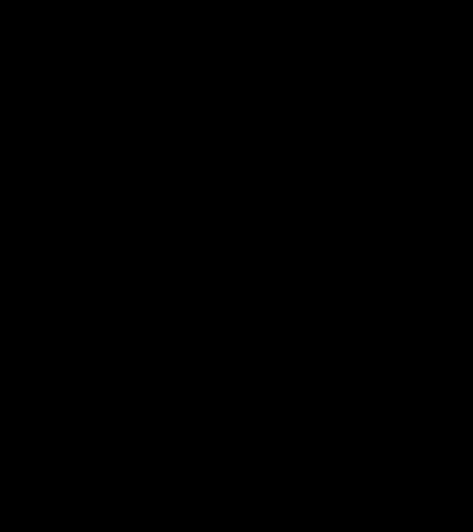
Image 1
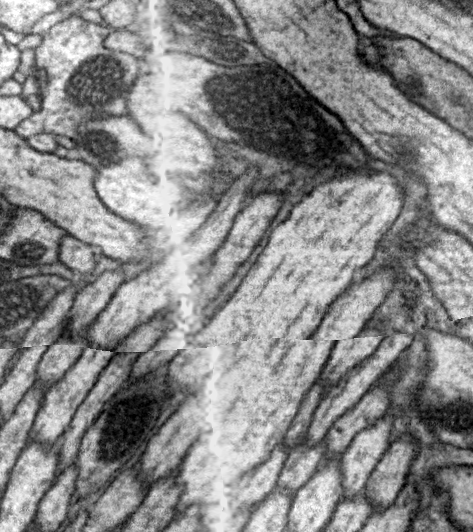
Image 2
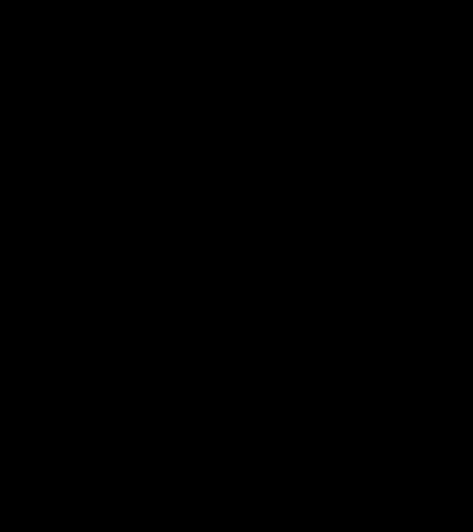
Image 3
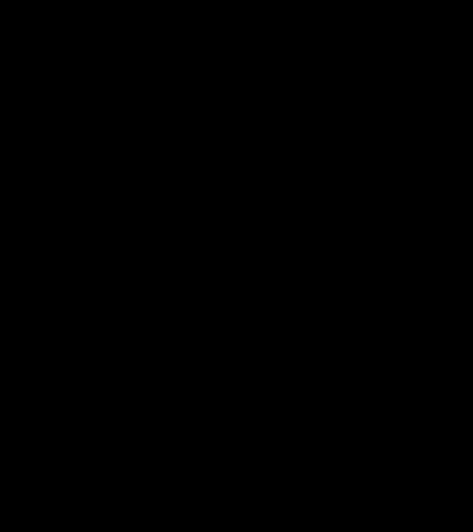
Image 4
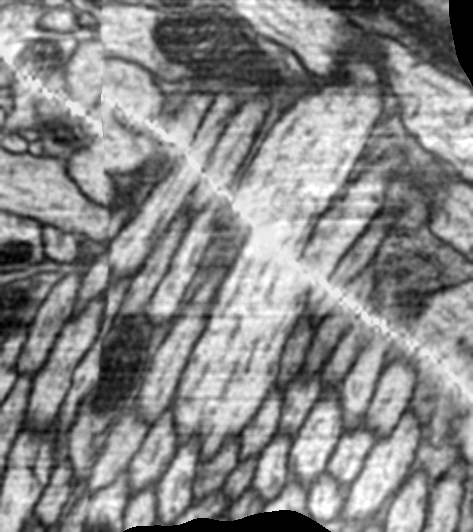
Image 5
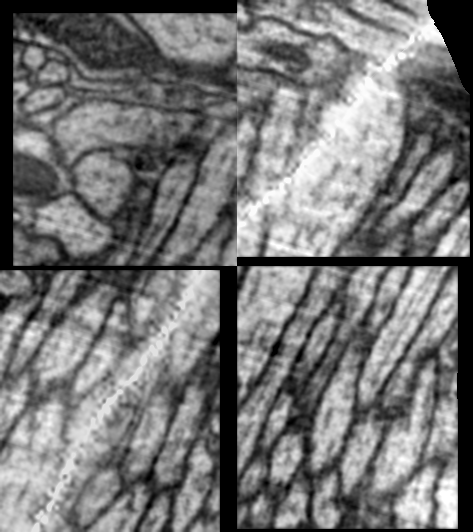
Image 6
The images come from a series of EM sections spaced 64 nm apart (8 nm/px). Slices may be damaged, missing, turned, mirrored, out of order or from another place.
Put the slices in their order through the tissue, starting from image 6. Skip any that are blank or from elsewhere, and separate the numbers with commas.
6, 5, 2

